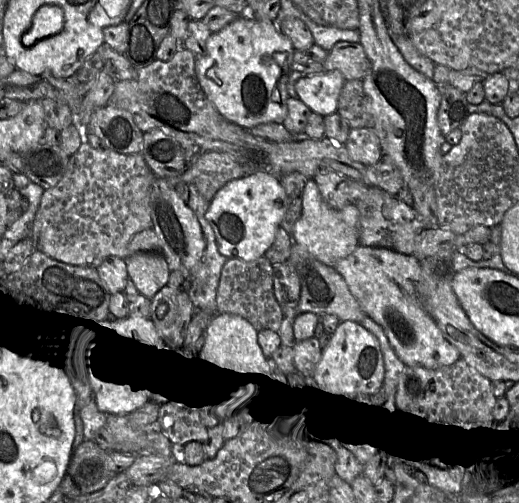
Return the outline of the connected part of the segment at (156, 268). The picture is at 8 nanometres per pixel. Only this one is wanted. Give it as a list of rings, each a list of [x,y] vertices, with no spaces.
[[[138,252],[126,258],[128,278],[140,294],[151,299],[167,285],[170,269],[158,252]]]

